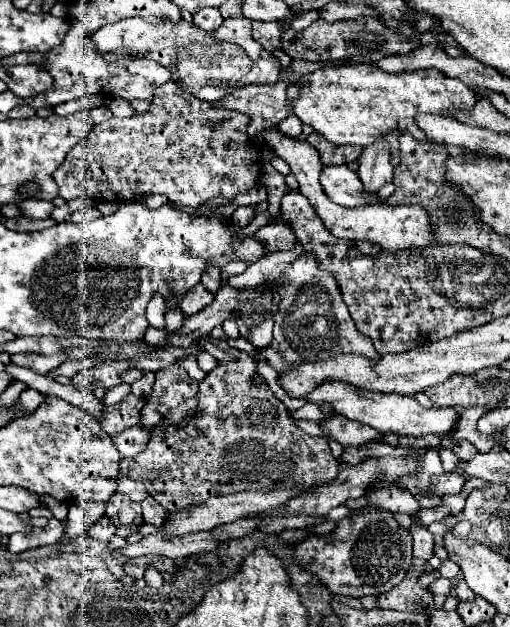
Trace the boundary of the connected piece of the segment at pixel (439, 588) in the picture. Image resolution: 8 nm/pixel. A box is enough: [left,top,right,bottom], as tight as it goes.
[429,579,451,595]

